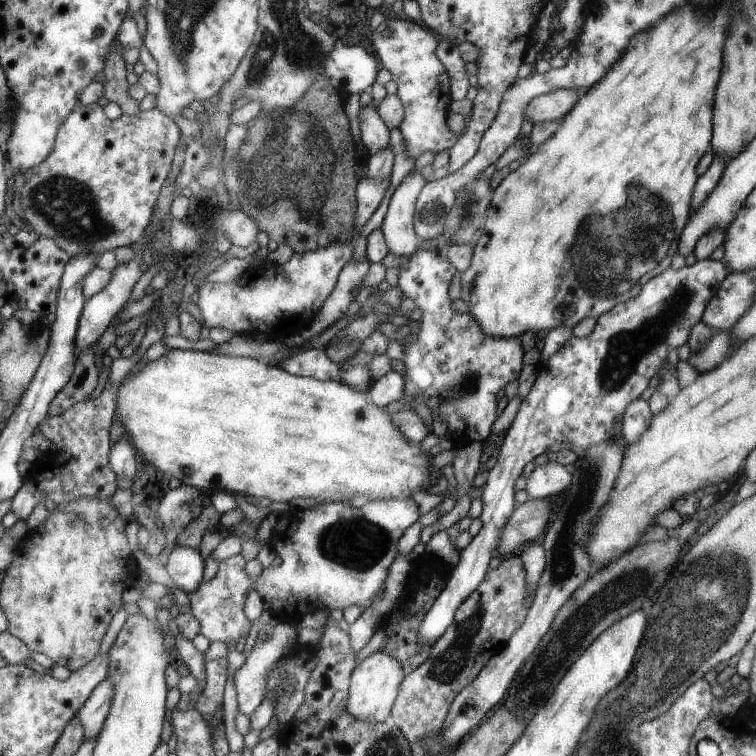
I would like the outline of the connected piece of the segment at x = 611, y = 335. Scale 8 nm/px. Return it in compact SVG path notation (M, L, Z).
M703 259L679 269L667 267L663 272L654 276L643 286L642 290L633 299L614 304L609 310L598 316L597 324L589 334L583 337L571 336L546 360L537 361L535 364L535 380L531 384L526 396L521 399L518 410L504 431L504 439L497 454L494 466L489 469L485 485L482 487L480 499L482 509L478 516L481 528L467 546L461 549L457 564L448 568L449 579L446 586L439 593L437 599L428 608L422 618L417 631L420 646L425 643L435 642L443 634L443 631L452 623L455 609L461 601L471 594L482 582L488 571L487 564L494 556L502 535L503 527L509 515L514 511L512 484L521 474L523 466L542 452L557 452L565 449L572 450L575 454L592 447L594 444L607 442L609 430L613 424L613 418L621 412L633 400L639 397L643 388L647 386L649 378L661 370L666 360L669 348L679 348L689 338L691 327L702 318L702 312L706 310L706 304L718 292L723 279L731 270L721 261Z

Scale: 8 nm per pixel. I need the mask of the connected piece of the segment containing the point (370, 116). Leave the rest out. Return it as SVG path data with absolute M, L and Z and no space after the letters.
M369 105L360 107L358 113L360 139L370 157L388 146L389 129Z

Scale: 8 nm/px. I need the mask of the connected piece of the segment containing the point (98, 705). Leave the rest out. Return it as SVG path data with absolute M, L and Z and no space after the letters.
M105 678L94 688L93 693L79 708L76 718L83 727L83 741L94 740L98 732L102 730L102 724L110 710L113 696L114 685Z

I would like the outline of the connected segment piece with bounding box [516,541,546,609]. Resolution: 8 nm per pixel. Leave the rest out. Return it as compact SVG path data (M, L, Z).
M534 541L524 546L516 554L525 569L525 590L529 595L524 596L524 607L527 609L545 568L544 548L541 543L538 544L537 541Z

